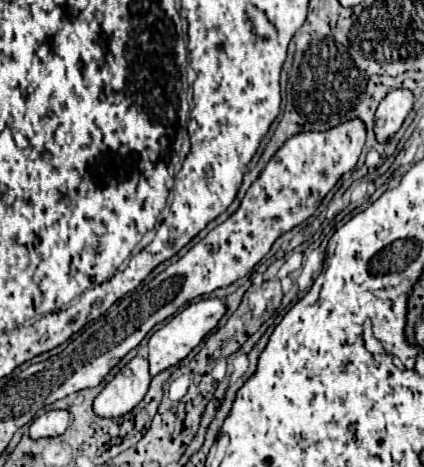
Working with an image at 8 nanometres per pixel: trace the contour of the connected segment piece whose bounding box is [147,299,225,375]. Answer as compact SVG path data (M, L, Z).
M199 299L191 305L187 305L181 313L177 313L173 319L169 319L159 331L155 331L149 339L149 373L157 375L169 367L175 367L179 361L183 361L199 343L201 339L217 327L219 319L225 313L225 305L221 299Z

